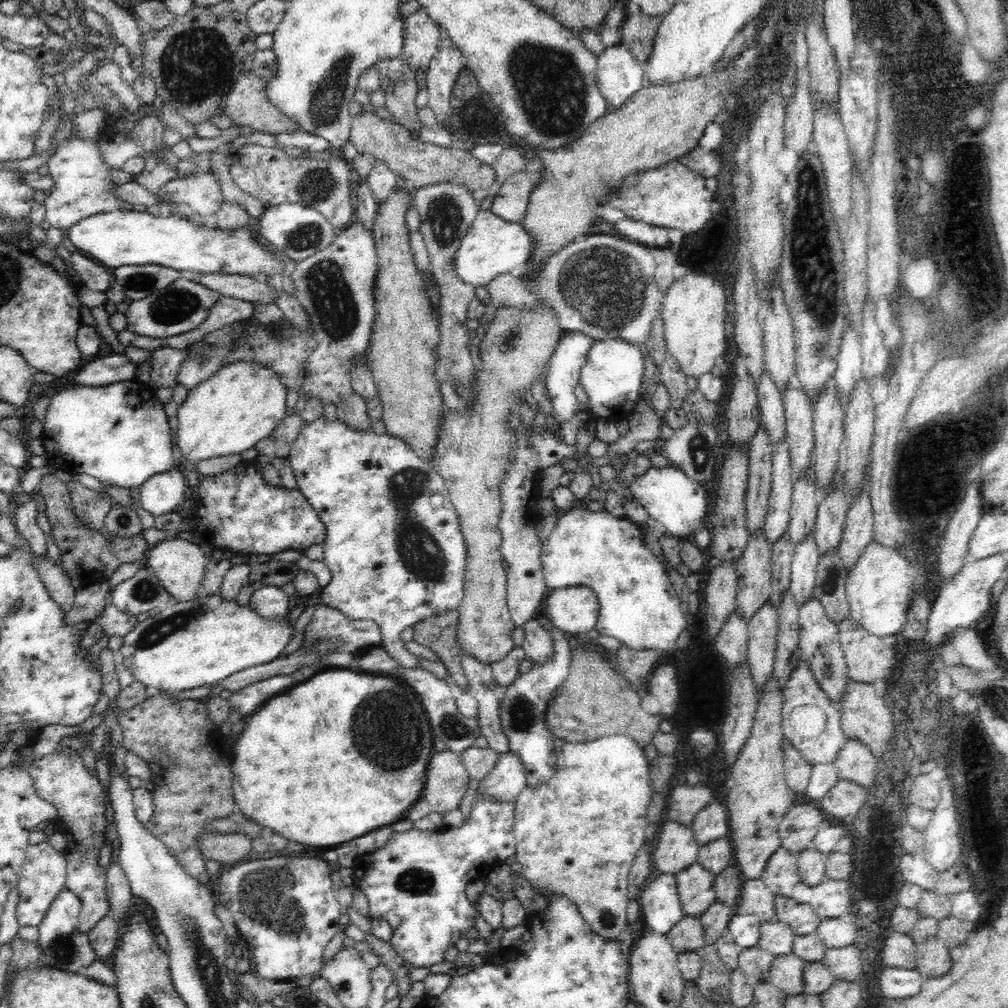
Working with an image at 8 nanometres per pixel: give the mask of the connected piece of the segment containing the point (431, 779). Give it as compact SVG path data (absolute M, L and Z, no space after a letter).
M450 751L434 753L427 769L425 790L421 798L429 802L430 809L433 812L443 814L444 816L460 807L460 800L464 798L469 784L469 775L461 762L460 755Z

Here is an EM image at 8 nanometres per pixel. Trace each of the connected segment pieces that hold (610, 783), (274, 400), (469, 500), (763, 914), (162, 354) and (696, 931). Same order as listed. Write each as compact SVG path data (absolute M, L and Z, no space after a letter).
M621 734L606 735L604 738L592 739L590 742L565 742L562 750L557 751L557 754L555 773L549 779L546 779L546 782L539 783L538 786L525 786L524 790L517 796L513 825L517 861L522 865L524 877L536 891L549 891L551 894L566 896L578 906L580 915L592 927L594 933L598 933L606 939L614 939L622 931L628 930L626 907L629 901L629 872L638 850L645 842L646 829L649 825L647 816L654 794L650 779L651 763L646 759L643 748L634 739Z
M236 361L224 365L216 374L189 390L186 401L179 406L176 445L178 464L182 467L182 458L186 458L186 464L197 464L207 458L240 454L243 450L254 448L261 438L267 437L286 417L286 392L288 390L284 388L278 373L268 365L256 361Z
M542 305L537 307L534 311L526 312L506 309L506 307L504 309L497 309L491 320L491 324L488 324L487 327L487 334L484 336L484 339L479 346L479 357L482 368L476 367L476 369L478 369L478 374L476 374L476 391L480 391L480 394L477 394L477 400L468 413L454 414L452 411L445 408L444 418L442 418L441 434L438 436L438 445L434 448L434 458L427 462L434 470L438 471L438 474L444 477L446 486L449 487L448 492L450 492L449 495L454 508L456 509L456 513L458 513L458 520L460 521L462 535L464 535L467 547L468 554L466 556L464 598L462 598L462 602L458 606L458 626L456 630L456 643L458 643L458 649L460 649L460 656L464 653L468 653L468 655L472 655L472 657L482 661L482 663L490 664L502 660L515 647L514 642L512 641L512 632L514 632L515 624L511 619L509 606L507 605L507 574L506 568L504 568L504 564L502 564L502 560L504 558L502 552L500 552L500 546L502 546L502 533L498 528L498 519L501 513L500 481L502 480L507 467L506 461L509 461L508 455L510 454L510 450L508 450L508 440L510 440L512 432L510 432L510 428L500 428L500 426L502 426L504 418L508 416L508 412L510 412L514 406L519 406L517 398L513 395L519 396L525 400L524 391L527 388L530 389L533 382L540 380L540 374L544 372L544 366L549 364L550 357L555 351L555 346L558 345L558 342L564 332L560 327L558 327L557 317L554 316L554 312L550 310L550 307L544 307Z
M748 879L744 881L743 890L736 906L735 914L756 915L763 923L775 916L775 895L761 880Z
M162 347L151 351L151 353L151 371L148 384L154 390L176 386L179 366L189 355L187 349Z
M684 915L665 935L670 939L671 947L678 953L694 952L707 945L703 924L696 916Z

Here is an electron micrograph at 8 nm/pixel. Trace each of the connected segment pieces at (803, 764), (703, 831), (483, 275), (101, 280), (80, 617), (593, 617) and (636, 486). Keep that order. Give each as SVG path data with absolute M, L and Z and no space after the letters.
M786 740L783 742L783 766L788 787L803 796L808 787L813 767L802 757L800 751Z
M710 804L706 806L694 820L691 827L694 838L700 845L727 837L730 830L730 822L726 808L722 804Z
M479 210L471 227L464 235L456 250L455 270L463 282L470 283L475 289L488 286L496 276L510 271L518 271L532 257L534 242L529 230L520 221L506 221L494 211Z
M75 251L70 255L73 269L78 273L82 286L92 291L106 292L113 280L111 270L108 270L90 257Z
M108 581L92 583L90 586L77 587L75 601L72 608L65 614L66 625L73 625L77 622L93 622L94 618L110 605L114 588L111 588Z
M586 585L552 589L543 603L552 625L571 637L584 636L594 628L600 614L598 594Z
M675 466L649 468L642 475L627 483L634 500L638 501L646 513L666 528L666 534L677 539L692 538L697 531L696 523L702 522L708 510L708 492L704 485L690 479L682 469Z

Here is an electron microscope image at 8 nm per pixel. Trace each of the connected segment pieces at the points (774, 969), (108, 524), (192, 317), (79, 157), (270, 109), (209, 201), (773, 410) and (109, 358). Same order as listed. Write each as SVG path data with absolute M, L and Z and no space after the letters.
M794 953L775 957L768 972L767 981L787 995L803 993L805 960Z
M121 503L110 507L103 524L104 532L116 538L131 538L144 530L140 517L132 506L123 506Z
M181 276L178 280L171 282L170 286L123 307L123 313L128 321L126 330L141 336L162 338L163 340L164 338L170 338L170 336L184 334L184 332L195 330L202 322L205 322L208 312L220 298L221 295L211 288L199 284L198 281L185 279Z
M75 130L52 155L47 162L52 179L56 181L54 188L50 188L44 202L45 226L68 230L82 218L99 213L100 211L113 211L124 208L124 202L115 197L113 190L116 185L110 182L107 174L110 168L101 157L97 144L99 140L80 140Z
M252 72L242 73L236 78L230 92L226 92L221 106L222 110L225 110L226 116L235 124L249 126L254 131L273 135L291 134L298 131L298 122L294 121L294 118L288 117L286 113L282 113L282 109L278 109L278 106L274 105L274 102L266 97L266 80Z
M209 159L201 161L194 172L183 178L166 182L166 186L174 190L174 198L184 198L184 204L200 204L200 220L215 214L223 201L220 182L210 171Z
M765 364L764 369L762 370L762 376L760 376L760 382L757 384L757 394L758 394L758 403L759 403L759 412L761 414L761 421L759 422L761 426L764 427L764 430L767 432L768 438L770 439L770 442L773 444L774 448L776 447L776 444L784 438L784 434L786 434L786 417L785 417L785 409L784 404L782 400L782 392L776 388L776 385L774 384L774 381L770 378L770 375L768 374L768 371L765 370Z
M110 353L94 357L74 377L76 385L104 386L110 383L133 380L138 372L138 363L130 361L126 353Z

